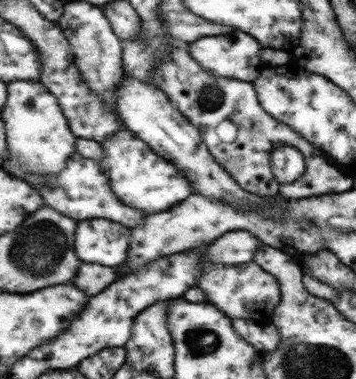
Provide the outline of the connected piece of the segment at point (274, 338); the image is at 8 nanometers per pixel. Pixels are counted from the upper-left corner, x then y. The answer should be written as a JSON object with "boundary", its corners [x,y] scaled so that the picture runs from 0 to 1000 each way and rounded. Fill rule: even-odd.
{"boundary":[[[649,842],[657,871],[713,921],[761,929],[787,916],[787,879],[770,858],[736,858],[694,842]]]}

